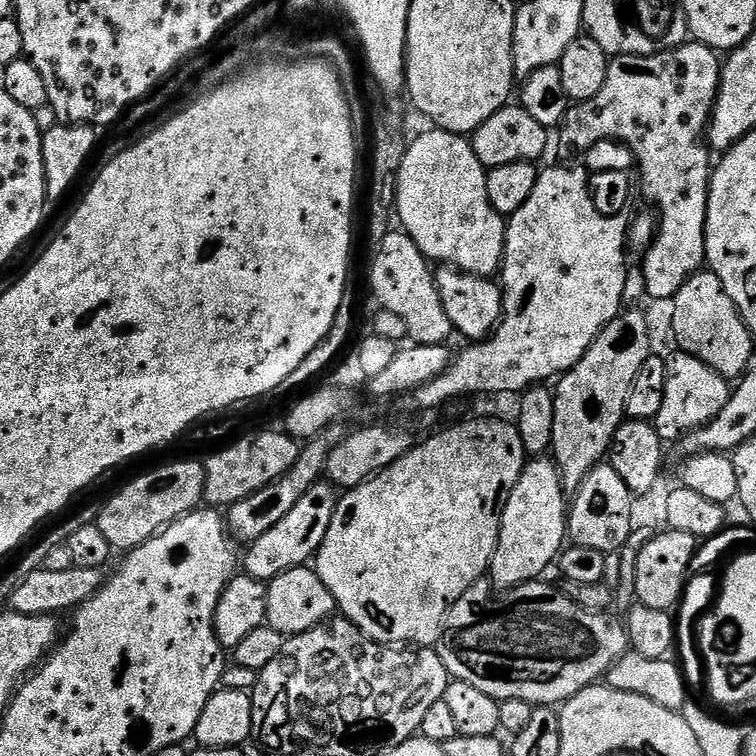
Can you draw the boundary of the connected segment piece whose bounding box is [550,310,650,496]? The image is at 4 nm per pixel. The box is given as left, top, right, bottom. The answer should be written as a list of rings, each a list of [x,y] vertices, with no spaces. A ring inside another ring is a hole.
[[[624,310],[601,330],[584,357],[555,381],[550,456],[556,461],[567,495],[575,495],[590,470],[609,455],[614,434],[626,419],[626,398],[649,354],[647,318]]]

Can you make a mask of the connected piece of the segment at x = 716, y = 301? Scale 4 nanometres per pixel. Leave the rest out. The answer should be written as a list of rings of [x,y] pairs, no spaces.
[[[711,270],[695,272],[680,287],[678,294],[672,297],[670,307],[673,308],[672,332],[676,335],[675,347],[679,351],[697,356],[703,364],[722,374],[729,382],[743,377],[753,367],[754,337],[734,302],[730,302],[730,294],[726,294],[718,274]]]

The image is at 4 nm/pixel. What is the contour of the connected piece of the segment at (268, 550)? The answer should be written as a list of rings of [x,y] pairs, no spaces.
[[[321,482],[306,490],[306,494],[302,494],[301,500],[294,505],[294,510],[279,520],[278,526],[270,526],[262,538],[247,545],[248,553],[242,556],[243,575],[270,582],[286,570],[305,567],[322,546],[326,530],[330,530],[330,518],[334,518],[337,499],[337,489],[328,482]]]

